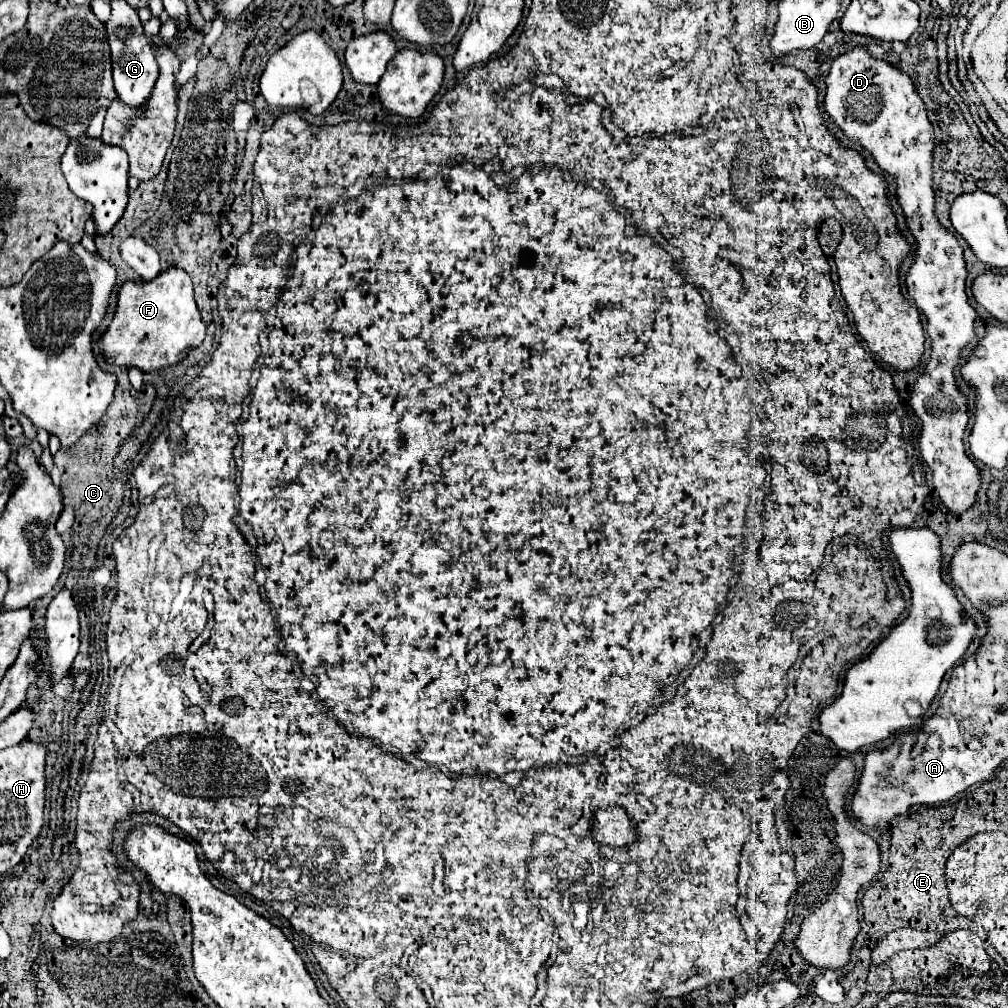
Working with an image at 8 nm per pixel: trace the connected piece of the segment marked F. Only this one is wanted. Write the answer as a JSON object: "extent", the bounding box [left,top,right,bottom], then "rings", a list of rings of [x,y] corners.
{"extent":[100,267,206,371],"rings":[[[170,267],[146,283],[126,281],[118,291],[112,323],[100,337],[104,357],[116,365],[134,365],[140,371],[156,371],[174,365],[204,341],[206,325],[194,301],[192,279],[186,271]]]}

